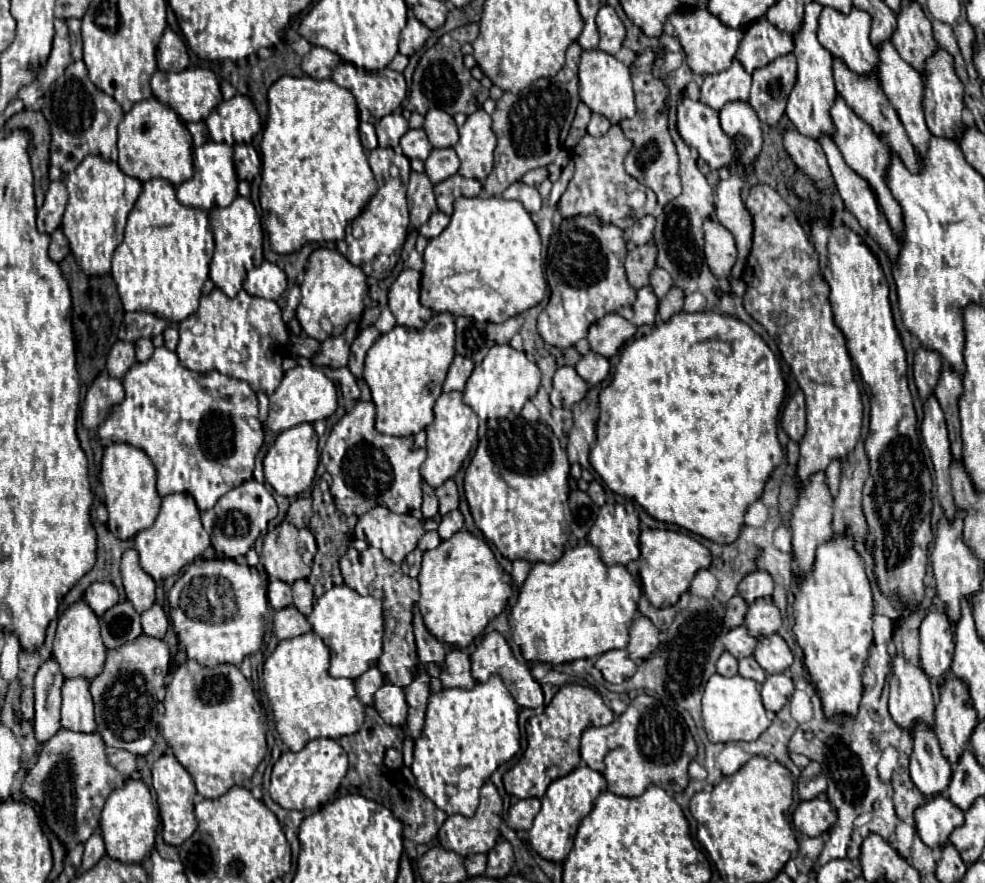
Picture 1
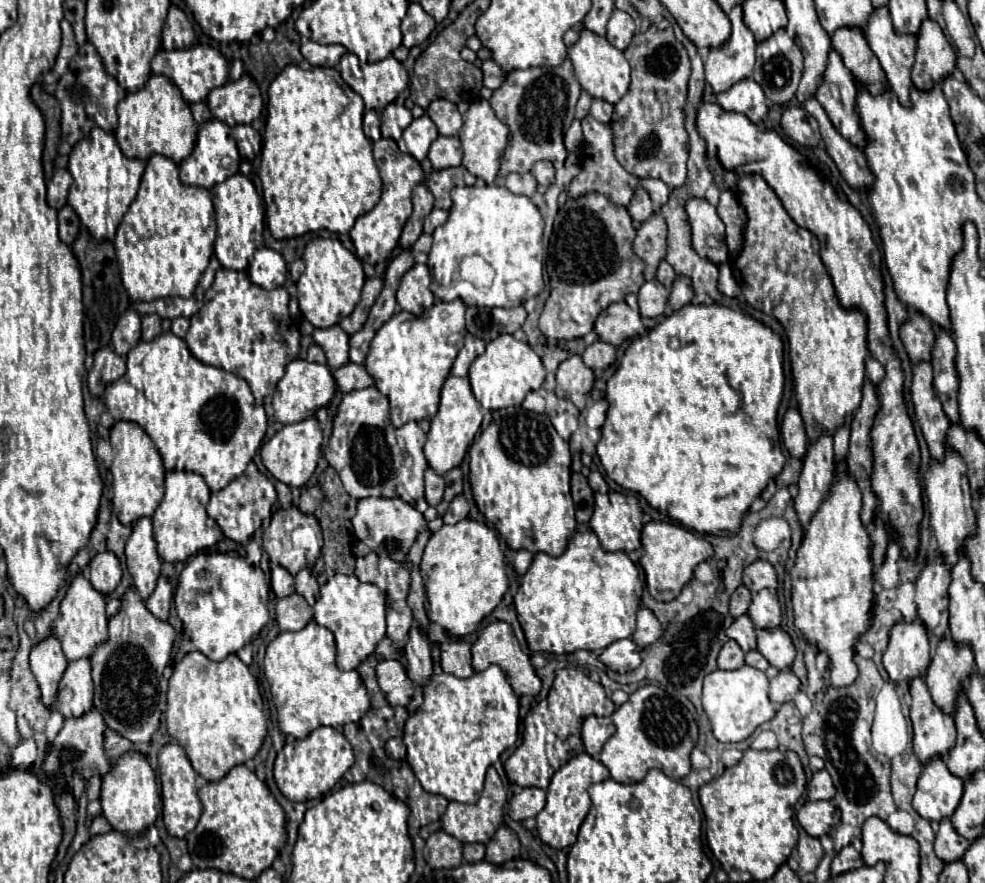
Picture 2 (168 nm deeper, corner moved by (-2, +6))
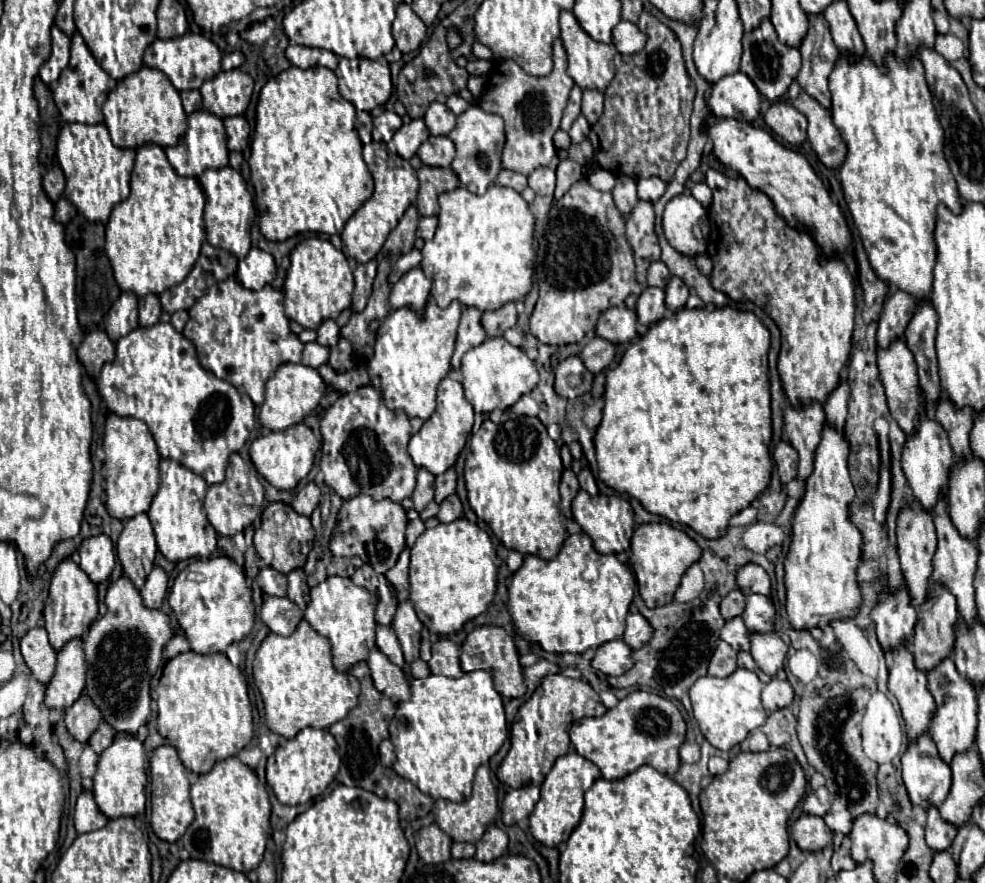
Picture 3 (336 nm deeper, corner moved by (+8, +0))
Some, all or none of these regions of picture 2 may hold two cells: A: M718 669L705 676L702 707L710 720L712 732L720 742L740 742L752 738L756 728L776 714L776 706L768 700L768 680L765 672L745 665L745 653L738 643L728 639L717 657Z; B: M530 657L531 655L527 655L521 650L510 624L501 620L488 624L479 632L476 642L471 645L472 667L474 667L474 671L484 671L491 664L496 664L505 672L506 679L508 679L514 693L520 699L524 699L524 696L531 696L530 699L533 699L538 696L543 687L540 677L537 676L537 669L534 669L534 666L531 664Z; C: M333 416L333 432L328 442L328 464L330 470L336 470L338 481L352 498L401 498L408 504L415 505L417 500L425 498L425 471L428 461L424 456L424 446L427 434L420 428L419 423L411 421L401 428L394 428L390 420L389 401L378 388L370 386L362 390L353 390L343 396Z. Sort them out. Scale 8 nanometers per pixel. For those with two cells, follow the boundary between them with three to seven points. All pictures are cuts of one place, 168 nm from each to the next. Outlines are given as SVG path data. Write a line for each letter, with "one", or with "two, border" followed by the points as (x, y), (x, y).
A: two, border (745, 665), (731, 670), (718, 668)
B: one
C: one

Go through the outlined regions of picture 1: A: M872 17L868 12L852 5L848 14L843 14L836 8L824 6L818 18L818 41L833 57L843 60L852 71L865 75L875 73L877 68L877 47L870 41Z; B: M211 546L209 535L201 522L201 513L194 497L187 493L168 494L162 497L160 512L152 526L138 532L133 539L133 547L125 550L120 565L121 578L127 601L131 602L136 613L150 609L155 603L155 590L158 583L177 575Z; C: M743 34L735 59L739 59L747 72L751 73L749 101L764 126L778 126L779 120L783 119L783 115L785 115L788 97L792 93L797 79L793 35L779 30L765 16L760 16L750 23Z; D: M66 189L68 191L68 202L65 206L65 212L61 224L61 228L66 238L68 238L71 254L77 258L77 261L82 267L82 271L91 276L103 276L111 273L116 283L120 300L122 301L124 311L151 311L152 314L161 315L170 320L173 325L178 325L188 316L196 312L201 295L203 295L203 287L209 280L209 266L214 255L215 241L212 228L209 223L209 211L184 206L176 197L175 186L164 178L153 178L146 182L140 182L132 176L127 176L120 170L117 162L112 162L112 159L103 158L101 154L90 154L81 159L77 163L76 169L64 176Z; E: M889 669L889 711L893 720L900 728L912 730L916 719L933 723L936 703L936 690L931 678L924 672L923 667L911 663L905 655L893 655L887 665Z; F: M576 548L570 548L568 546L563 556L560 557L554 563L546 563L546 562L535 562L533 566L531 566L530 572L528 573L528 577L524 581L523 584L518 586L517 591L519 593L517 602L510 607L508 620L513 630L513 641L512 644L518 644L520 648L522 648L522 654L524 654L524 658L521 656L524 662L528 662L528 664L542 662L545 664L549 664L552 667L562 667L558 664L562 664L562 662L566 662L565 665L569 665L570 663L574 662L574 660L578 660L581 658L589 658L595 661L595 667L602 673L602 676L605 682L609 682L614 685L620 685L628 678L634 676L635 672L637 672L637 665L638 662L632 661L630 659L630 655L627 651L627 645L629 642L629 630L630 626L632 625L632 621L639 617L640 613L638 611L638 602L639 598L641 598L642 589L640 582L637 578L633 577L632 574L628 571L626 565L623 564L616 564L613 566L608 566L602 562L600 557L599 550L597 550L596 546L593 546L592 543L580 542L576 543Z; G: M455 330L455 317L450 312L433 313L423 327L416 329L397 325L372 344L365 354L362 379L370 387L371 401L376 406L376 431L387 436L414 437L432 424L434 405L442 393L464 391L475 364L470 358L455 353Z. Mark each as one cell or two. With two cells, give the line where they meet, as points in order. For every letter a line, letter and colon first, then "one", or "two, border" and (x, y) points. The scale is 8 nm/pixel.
A: one
B: two, border (133, 546), (137, 552), (141, 567), (159, 582)
C: two, border (792, 53), (779, 55), (750, 72)
D: two, border (143, 182), (139, 195), (127, 214), (123, 237), (113, 251), (110, 260), (111, 272)
E: one
F: two, border (626, 649), (623, 647), (609, 649), (601, 653), (594, 660)
G: two, border (456, 354), (447, 369), (442, 385), (443, 392)

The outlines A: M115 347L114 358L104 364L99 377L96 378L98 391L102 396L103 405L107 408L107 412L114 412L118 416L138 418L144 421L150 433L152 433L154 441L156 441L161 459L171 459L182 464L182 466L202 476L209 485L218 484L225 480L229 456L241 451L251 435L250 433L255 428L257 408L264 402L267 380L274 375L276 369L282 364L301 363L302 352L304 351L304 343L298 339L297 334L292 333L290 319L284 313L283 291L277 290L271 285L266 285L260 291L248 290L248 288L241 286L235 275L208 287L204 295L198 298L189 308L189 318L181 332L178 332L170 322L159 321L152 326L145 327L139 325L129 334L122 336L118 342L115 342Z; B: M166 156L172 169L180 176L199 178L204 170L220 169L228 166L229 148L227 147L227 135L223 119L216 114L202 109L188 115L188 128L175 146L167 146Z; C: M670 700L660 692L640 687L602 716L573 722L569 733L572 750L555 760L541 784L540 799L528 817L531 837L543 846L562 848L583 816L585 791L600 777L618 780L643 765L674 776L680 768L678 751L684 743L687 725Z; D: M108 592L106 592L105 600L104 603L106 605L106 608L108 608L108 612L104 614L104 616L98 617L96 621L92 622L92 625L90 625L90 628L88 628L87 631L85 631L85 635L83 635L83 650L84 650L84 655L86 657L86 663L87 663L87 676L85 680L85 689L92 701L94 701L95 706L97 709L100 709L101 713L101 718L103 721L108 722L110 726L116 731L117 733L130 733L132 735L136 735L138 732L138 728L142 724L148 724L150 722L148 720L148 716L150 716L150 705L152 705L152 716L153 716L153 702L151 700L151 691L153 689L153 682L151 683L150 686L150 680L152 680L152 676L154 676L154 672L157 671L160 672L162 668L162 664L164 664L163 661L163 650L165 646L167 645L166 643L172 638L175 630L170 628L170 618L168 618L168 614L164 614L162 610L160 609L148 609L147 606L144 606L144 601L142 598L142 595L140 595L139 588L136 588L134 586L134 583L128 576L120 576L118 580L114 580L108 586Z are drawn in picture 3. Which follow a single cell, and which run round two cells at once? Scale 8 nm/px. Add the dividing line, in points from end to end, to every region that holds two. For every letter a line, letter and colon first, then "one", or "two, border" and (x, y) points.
A: two, border (182, 331), (194, 344), (198, 361), (217, 377), (245, 393), (256, 408)
B: one
C: two, border (572, 750), (574, 749), (587, 757), (599, 769), (601, 776)
D: one

